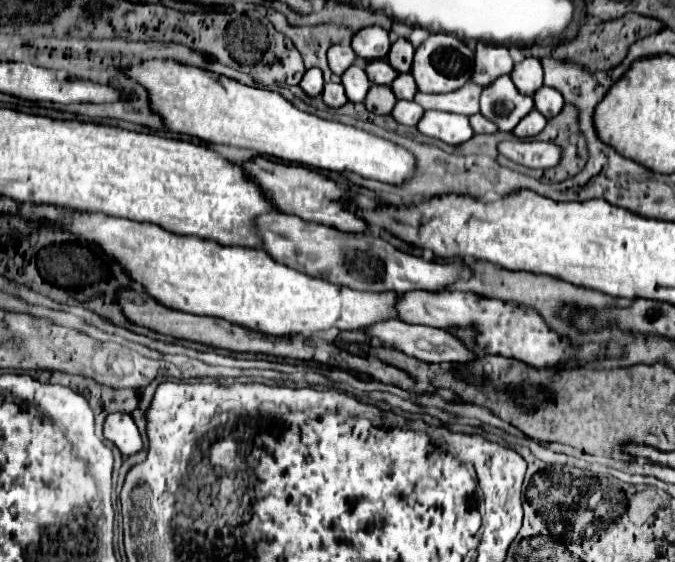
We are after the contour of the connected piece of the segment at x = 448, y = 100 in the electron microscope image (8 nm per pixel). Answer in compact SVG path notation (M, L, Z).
M468 82L460 90L454 90L448 94L418 92L414 102L418 102L424 110L444 110L444 112L472 116L472 114L480 112L480 92L482 92L482 88L478 84Z

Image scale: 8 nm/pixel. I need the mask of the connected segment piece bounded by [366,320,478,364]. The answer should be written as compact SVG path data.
M388 320L388 322L380 322L380 324L366 328L366 332L374 338L374 342L384 344L384 346L396 346L404 354L414 356L416 360L430 362L430 364L440 364L440 362L464 362L464 364L468 364L468 362L478 358L478 354L474 350L470 350L460 338L456 338L450 332L444 332L440 328L432 328L432 326L408 324L402 320Z

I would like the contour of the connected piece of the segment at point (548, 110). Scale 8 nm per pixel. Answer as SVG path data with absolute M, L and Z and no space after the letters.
M542 86L536 94L534 94L534 104L540 110L540 114L544 114L548 120L556 114L562 112L564 108L564 98L560 96L560 92L556 92L550 86Z

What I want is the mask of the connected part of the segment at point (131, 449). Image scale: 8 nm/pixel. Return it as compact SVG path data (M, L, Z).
M124 412L110 414L104 422L104 436L110 442L114 442L124 456L132 456L144 450L142 436L130 414L124 414Z

